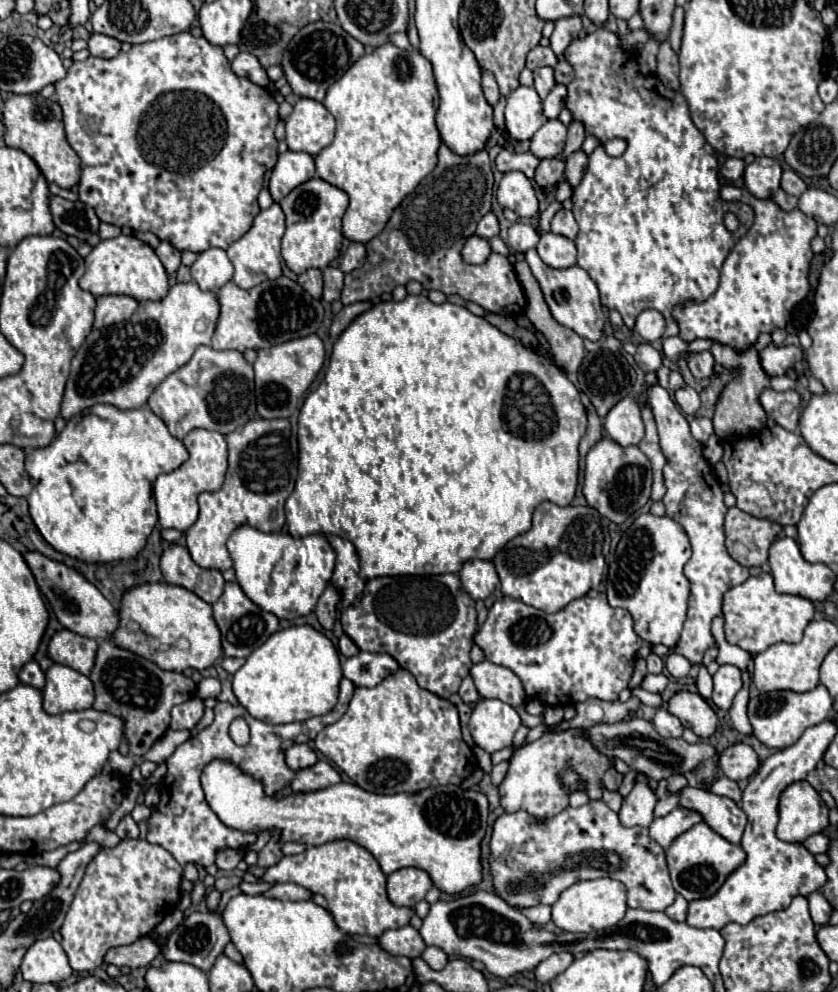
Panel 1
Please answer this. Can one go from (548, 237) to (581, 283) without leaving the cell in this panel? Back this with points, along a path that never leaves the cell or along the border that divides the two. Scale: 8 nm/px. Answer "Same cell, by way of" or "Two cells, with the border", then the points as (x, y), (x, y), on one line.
Two cells, with the border (536, 249), (541, 260), (551, 266), (551, 268), (569, 268), (569, 266), (574, 266), (576, 263)

